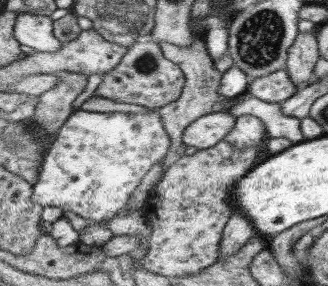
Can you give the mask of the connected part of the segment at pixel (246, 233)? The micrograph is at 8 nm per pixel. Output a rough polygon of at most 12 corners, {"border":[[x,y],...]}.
{"border":[[232,210],[218,242],[218,261],[224,261],[256,237],[241,212]]}

